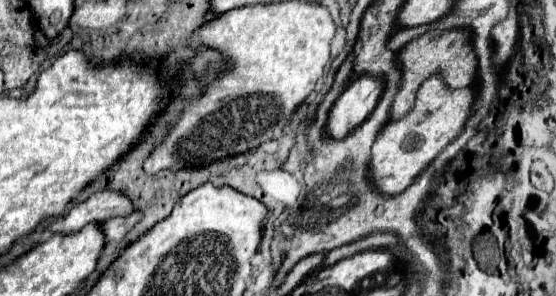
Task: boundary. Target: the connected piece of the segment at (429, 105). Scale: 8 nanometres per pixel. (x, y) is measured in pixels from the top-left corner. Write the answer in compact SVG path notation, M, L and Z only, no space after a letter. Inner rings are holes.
M434 72L418 90L416 106L400 120L388 122L378 134L372 146L370 178L378 192L382 194L400 194L404 192L428 166L430 162L452 142L456 140L478 102L476 86L468 88L448 88L442 82L442 76Z

